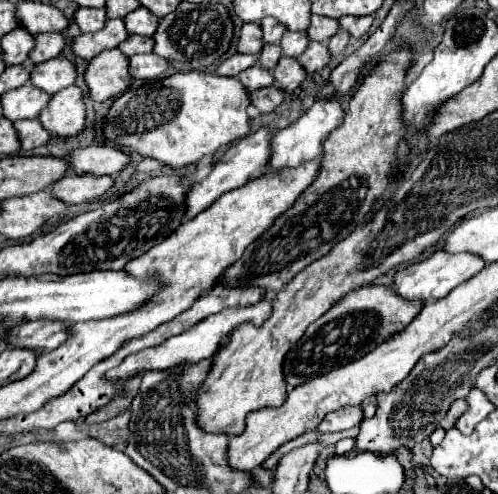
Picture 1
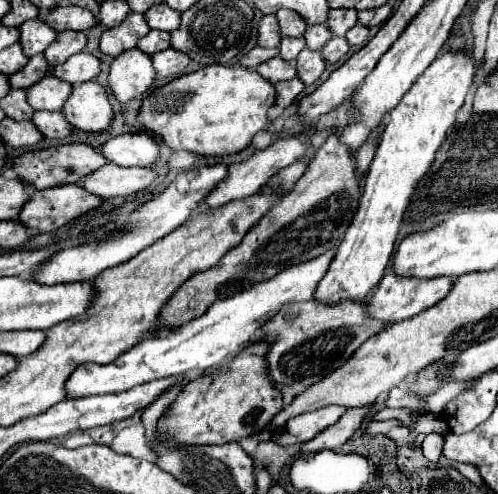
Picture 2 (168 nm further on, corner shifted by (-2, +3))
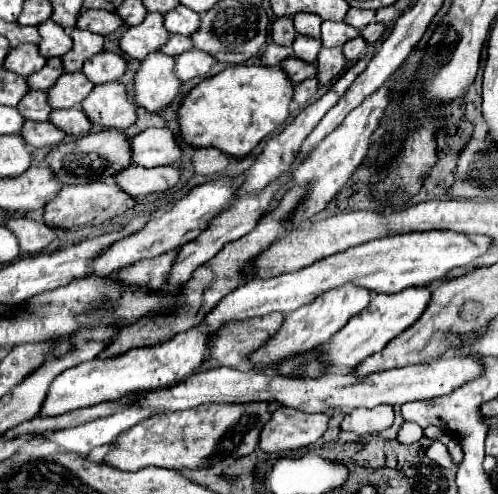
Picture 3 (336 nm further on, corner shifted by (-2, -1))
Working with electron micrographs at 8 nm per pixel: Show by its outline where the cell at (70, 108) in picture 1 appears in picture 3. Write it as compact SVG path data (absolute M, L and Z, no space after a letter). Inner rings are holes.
M122 83L96 85L82 101L82 109L88 113L90 121L102 129L124 131L136 121L136 103L128 97Z

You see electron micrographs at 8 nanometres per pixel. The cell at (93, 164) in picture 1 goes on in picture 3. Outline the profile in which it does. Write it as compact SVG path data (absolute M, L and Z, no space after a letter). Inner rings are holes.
M150 127L132 137L132 159L142 167L176 165L182 157L182 143L166 127Z

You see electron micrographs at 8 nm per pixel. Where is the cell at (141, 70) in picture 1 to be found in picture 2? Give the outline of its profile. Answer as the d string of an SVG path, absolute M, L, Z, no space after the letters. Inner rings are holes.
M164 49L152 55L152 67L158 75L158 79L166 79L166 77L176 77L180 73L184 73L184 69L188 67L190 59L174 49Z

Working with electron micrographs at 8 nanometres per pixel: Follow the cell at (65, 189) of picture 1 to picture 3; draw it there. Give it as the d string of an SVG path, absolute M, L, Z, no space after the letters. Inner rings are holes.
M130 165L124 171L120 171L116 177L116 183L132 197L144 197L150 193L168 191L174 185L178 185L178 181L180 181L180 171L178 167L172 165L152 167L152 169Z

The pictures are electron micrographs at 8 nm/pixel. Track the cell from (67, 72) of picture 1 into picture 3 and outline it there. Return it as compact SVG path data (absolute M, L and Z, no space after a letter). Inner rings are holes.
M102 51L102 53L94 55L92 59L88 59L84 63L82 71L96 85L108 83L108 81L118 81L126 71L126 59L118 53Z

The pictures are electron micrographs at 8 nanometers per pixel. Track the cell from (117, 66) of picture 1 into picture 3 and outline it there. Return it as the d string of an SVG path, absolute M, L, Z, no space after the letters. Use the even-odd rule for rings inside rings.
M160 51L148 55L134 77L134 97L136 103L150 113L160 113L182 91L182 81L174 75L174 57Z

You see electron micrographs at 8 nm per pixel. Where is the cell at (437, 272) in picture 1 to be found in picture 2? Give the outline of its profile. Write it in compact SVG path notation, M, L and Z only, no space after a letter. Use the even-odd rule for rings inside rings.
M386 273L382 277L378 291L370 297L368 313L370 313L370 317L384 321L386 325L394 325L394 323L410 319L410 317L418 315L420 311L442 301L448 295L452 285L454 285L454 279L398 279L398 275L394 275L394 273Z

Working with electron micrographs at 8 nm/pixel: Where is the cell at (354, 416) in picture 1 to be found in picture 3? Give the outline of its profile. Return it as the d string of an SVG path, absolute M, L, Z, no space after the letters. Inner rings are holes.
M278 407L262 427L258 447L266 453L294 451L316 443L328 427L328 415L310 415L290 407Z

